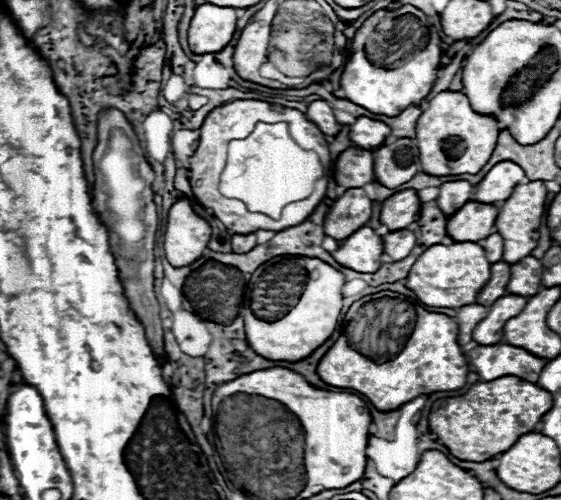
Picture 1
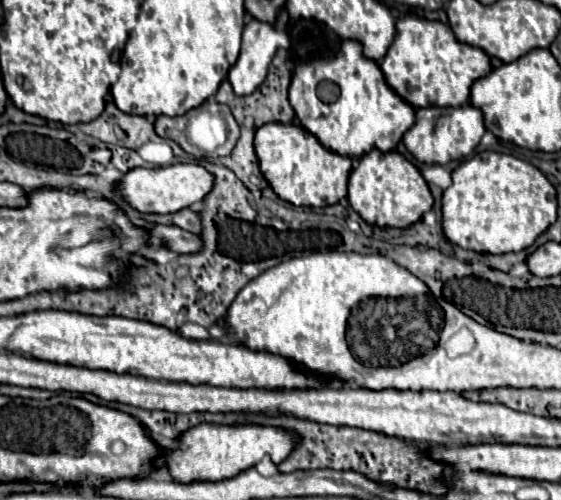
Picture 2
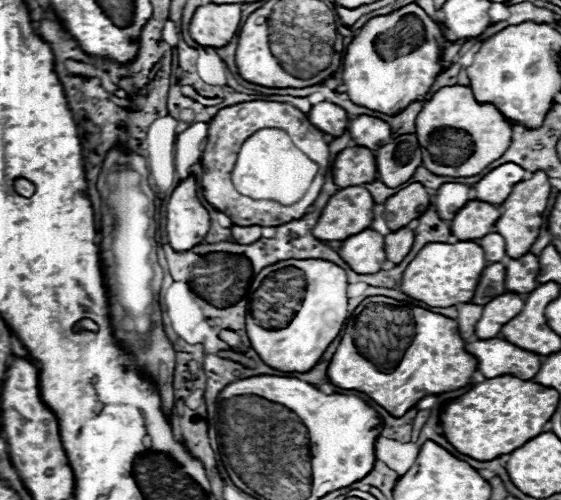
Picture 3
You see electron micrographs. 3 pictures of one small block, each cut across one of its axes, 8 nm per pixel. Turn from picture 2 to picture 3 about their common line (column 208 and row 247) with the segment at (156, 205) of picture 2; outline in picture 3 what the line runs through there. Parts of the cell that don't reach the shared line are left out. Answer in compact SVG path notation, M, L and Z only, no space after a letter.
M196 178L182 180L166 204L166 236L176 252L190 250L200 244L210 228L208 210L196 192Z

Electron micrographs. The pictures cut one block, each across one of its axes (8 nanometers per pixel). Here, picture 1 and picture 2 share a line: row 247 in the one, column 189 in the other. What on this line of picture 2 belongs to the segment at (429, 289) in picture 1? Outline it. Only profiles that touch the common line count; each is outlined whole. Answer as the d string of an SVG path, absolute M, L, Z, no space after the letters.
M200 424L182 434L180 442L186 444L186 450L166 448L166 456L160 458L154 466L166 468L170 476L178 482L192 480L222 480L236 476L240 470L246 470L260 462L262 458L270 458L274 464L282 462L296 444L296 434L280 430L280 428L264 428L264 426L222 426L222 424Z

